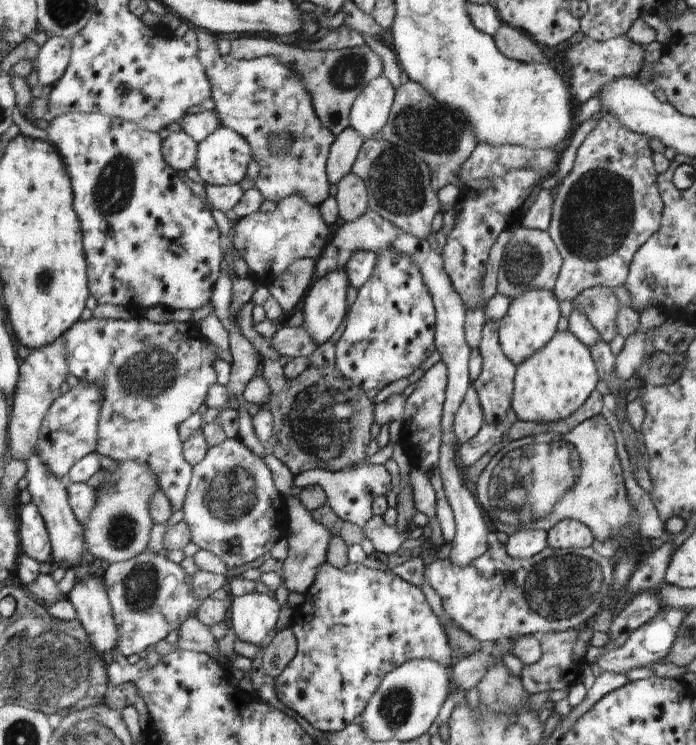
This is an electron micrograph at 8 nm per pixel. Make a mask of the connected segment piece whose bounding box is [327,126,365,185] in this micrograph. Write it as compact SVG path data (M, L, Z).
M351 126L336 137L327 160L327 179L331 184L337 185L340 179L351 171L364 141Z

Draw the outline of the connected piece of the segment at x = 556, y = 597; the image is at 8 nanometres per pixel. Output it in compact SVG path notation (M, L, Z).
M494 532L487 534L486 552L467 565L454 564L448 558L424 565L425 578L440 596L446 618L483 644L506 642L522 635L539 636L578 629L578 626L582 626L590 616L600 610L602 600L610 594L612 578L615 578L612 572L612 559L602 558L591 546L566 550L550 550L547 546L530 558L512 558L507 553L505 544L498 541Z

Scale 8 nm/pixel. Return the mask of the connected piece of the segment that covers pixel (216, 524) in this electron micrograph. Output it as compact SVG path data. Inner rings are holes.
M239 437L209 447L205 457L194 466L182 509L191 542L219 556L228 569L264 556L290 532L287 500L276 488L271 469Z

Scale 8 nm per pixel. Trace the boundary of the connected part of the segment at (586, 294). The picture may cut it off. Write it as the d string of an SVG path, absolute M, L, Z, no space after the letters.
M590 287L574 299L573 306L582 309L598 330L600 339L609 342L618 334L616 316L621 302L610 287Z

